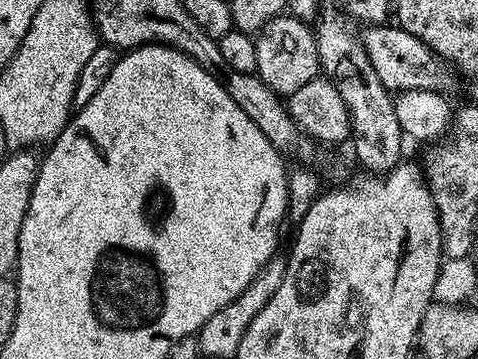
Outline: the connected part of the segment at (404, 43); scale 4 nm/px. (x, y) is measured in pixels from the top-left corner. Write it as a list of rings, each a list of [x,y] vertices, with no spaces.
[[[370,25],[363,31],[366,32],[361,32],[360,38],[368,53],[368,61],[372,69],[376,69],[376,77],[380,77],[387,91],[397,93],[420,89],[450,93],[453,89],[456,75],[450,64],[445,63],[439,55],[428,49],[422,41],[412,37],[412,33],[408,33],[403,27]]]

